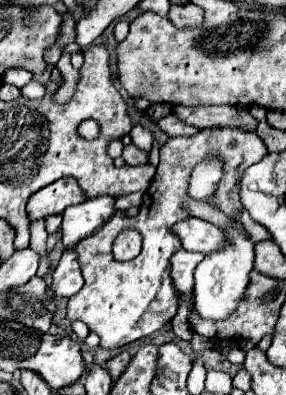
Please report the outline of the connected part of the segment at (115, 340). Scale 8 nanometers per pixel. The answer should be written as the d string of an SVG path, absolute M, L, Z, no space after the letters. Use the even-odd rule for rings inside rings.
M204 128L200 130L198 134L194 136L180 136L180 138L170 138L162 148L160 148L160 164L156 168L156 176L154 180L150 182L148 190L144 192L144 202L140 206L140 214L135 217L127 217L124 211L117 210L114 216L92 236L80 240L76 244L76 250L78 250L78 262L80 262L80 268L82 268L82 276L84 276L84 286L80 288L80 292L76 292L74 296L70 296L68 300L68 318L70 320L82 320L84 324L88 324L88 328L92 332L96 332L100 336L100 346L106 348L106 350L114 350L114 348L120 348L120 346L126 346L138 338L144 338L144 336L150 336L152 332L160 330L164 324L168 324L174 316L176 316L176 310L178 310L178 294L174 290L174 284L172 284L172 278L170 278L170 256L180 250L180 242L176 242L176 236L172 234L172 226L184 218L188 218L188 212L182 208L182 202L190 200L188 198L188 178L190 178L190 172L192 172L192 166L196 166L196 162L200 162L204 156L208 154L214 154L214 152L220 152L222 160L226 162L224 166L224 178L218 186L218 192L216 192L216 198L212 200L212 204L216 208L220 208L222 212L226 212L226 216L242 222L244 230L248 234L252 234L252 242L260 242L260 240L268 240L270 234L268 230L264 230L264 226L260 226L258 222L252 222L248 212L244 210L244 206L240 206L240 194L238 194L238 184L240 184L240 174L260 162L260 158L264 158L264 154L268 152L264 142L258 138L256 132L240 132L240 130L232 130L232 128ZM124 228L134 228L142 234L144 238L144 244L142 244L142 252L130 260L130 262L114 262L112 258L112 242L114 238L120 234L120 230Z

